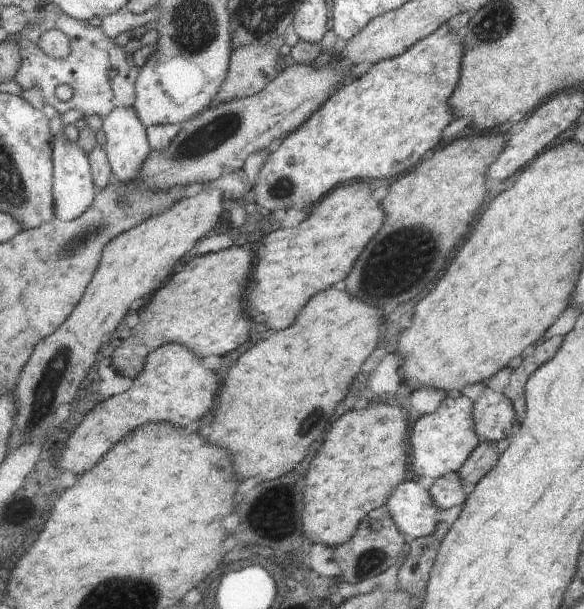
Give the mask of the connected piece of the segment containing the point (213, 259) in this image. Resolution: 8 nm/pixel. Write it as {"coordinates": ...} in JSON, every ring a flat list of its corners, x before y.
{"coordinates":[[232,247,232,249,226,249,218,253,195,257,188,263,179,266,165,284,156,291,155,294,152,294,150,300,143,305,144,312,140,314,140,322,132,329,132,333,138,335,138,337,142,337,142,343,148,345,152,351,130,351,130,337,126,338,118,348,113,349,113,353,111,354,112,363,114,363,116,371,120,371,124,377,132,377,135,380,142,374,142,365,146,365,148,355,150,355,156,347,162,347,162,345,170,343,180,343,180,345,188,347,190,351,194,351,196,355,200,355,202,359,206,359,206,357,210,357,210,355,226,355,226,353,232,353,232,351,236,351,236,349,240,349,240,347,248,341,248,337,250,337,250,323,248,323,248,319,244,317,244,313,242,313,244,309,242,309,242,303,240,303,240,299,242,299,242,295,244,295,244,287,246,287,248,275,250,275,250,269,252,269,252,253,248,253,248,251,240,249,240,247]]}

